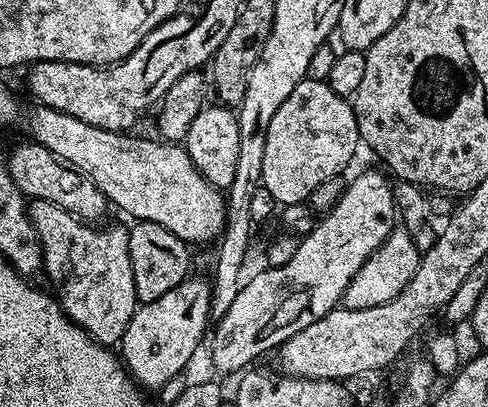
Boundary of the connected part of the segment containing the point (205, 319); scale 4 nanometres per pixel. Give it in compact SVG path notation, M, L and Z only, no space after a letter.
M185 279L179 286L175 286L175 290L167 290L167 294L155 302L141 304L125 328L119 355L128 368L130 377L142 389L161 388L164 384L171 383L188 366L201 339L204 336L206 339L211 324L213 285L208 279L193 279Z

